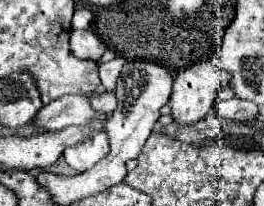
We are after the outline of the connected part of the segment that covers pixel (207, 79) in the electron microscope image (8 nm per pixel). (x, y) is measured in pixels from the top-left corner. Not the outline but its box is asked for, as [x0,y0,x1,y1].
[169,58,229,126]

